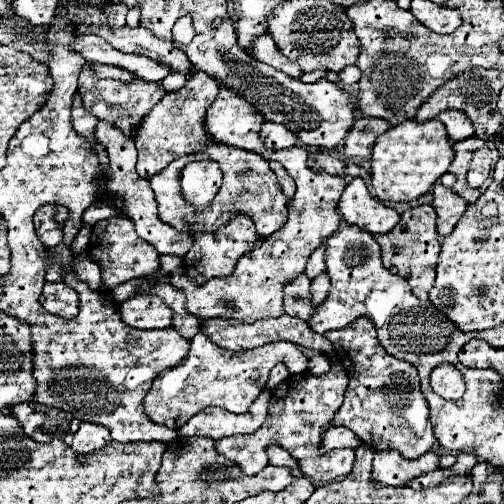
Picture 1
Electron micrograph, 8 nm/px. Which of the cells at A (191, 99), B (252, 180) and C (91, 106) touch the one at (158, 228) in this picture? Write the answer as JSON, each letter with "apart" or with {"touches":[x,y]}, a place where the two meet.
{"A":{"touches":[136,160]},"B":{"touches":[158,214]},"C":{"touches":[117,128]}}

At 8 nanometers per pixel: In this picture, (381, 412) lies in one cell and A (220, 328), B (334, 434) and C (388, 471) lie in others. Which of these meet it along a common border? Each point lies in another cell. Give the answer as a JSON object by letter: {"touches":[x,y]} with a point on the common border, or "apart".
{"A":{"touches":[330,341]},"B":{"touches":[349,430]},"C":{"touches":[403,455]}}

